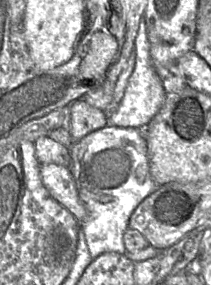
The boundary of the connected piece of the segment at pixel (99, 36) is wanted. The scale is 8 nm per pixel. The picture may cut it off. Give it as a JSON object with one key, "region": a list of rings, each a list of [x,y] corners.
{"region":[[[108,28],[91,31],[88,53],[81,61],[80,76],[84,81],[100,83],[110,68],[117,51],[117,40]]]}

